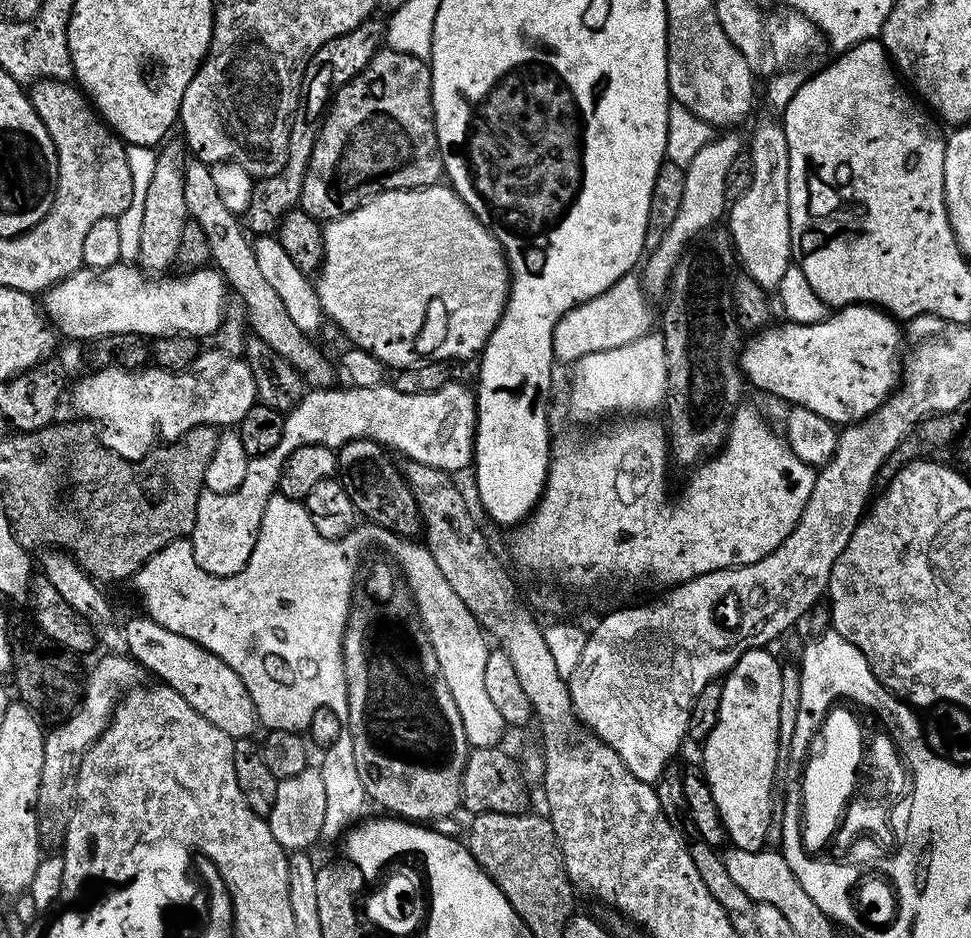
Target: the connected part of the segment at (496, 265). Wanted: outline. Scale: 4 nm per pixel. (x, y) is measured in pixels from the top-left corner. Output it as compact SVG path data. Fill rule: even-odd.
M443 183L432 185L431 188L409 188L407 190L401 190L399 192L380 192L377 196L372 197L371 200L365 200L364 203L359 204L357 208L350 214L340 216L337 220L327 221L323 225L324 230L324 261L320 264L320 271L315 277L314 283L316 286L316 296L320 299L320 311L325 317L328 316L349 336L351 343L355 347L361 348L361 350L369 352L374 358L380 360L382 365L387 366L392 370L399 370L402 368L412 368L418 363L427 362L429 360L443 360L445 362L455 361L455 356L458 359L464 360L467 356L475 357L477 354L484 351L484 343L490 338L490 334L494 330L494 326L500 320L500 315L504 313L504 307L508 301L508 286L510 283L510 277L508 274L508 261L504 259L504 251L500 248L500 243L492 237L491 232L488 231L488 226L472 213L470 209L462 202L460 195L457 192L452 191L451 187L445 186Z

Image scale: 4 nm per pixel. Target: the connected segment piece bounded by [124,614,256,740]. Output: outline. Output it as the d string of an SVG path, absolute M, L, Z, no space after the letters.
M146 614L139 615L132 617L124 626L125 649L129 656L147 673L156 675L153 677L181 694L198 714L214 723L228 737L233 740L251 737L256 727L255 708L237 672L204 647L174 634Z

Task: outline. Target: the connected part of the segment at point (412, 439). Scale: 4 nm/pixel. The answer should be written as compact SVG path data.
M388 382L378 383L372 388L334 386L305 391L298 406L288 410L284 417L282 439L278 441L278 446L274 446L274 450L266 454L249 459L246 478L242 478L242 486L238 486L238 490L230 494L214 494L207 490L201 492L198 498L198 518L194 518L194 530L190 537L194 562L198 562L204 572L215 576L233 576L244 569L262 526L262 514L277 491L286 458L290 458L290 454L294 454L298 446L321 444L340 450L356 442L359 436L365 436L368 442L382 444L390 450L394 448L409 460L440 468L449 474L457 474L467 464L469 467L473 463L476 447L476 398L469 385L467 388L464 384L456 383L446 383L438 390L430 390L426 394L402 394L402 390Z

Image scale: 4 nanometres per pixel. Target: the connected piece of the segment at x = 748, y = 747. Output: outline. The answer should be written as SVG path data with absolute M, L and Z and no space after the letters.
M755 648L746 654L742 654L742 658L738 658L738 662L723 677L722 683L722 702L718 710L718 722L714 726L714 730L710 730L707 740L703 741L704 748L704 764L702 763L702 771L704 777L708 780L710 786L710 794L714 794L714 806L718 806L718 814L724 823L724 831L727 839L731 841L735 847L742 850L750 850L751 852L759 852L768 844L768 831L770 830L770 822L772 821L772 802L774 793L772 787L776 784L776 767L781 763L778 758L778 734L780 733L780 723L778 722L778 710L782 703L782 665L775 660L764 648Z

